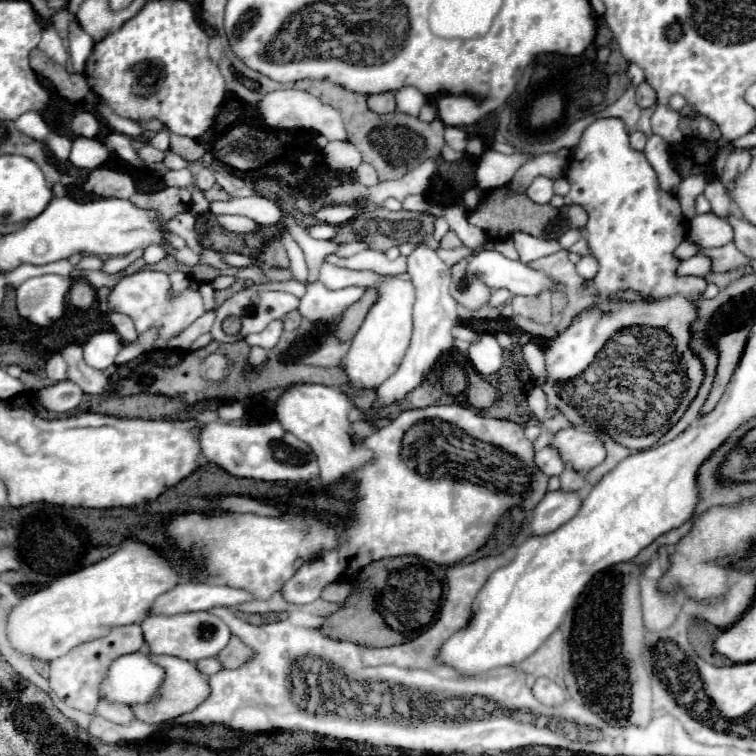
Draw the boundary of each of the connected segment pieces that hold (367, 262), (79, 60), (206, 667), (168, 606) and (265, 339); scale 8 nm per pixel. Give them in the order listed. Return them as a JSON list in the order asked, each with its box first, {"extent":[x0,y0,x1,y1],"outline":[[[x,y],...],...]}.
[{"extent":[326,249,406,275],"outline":[[[366,249],[354,257],[336,257],[336,255],[328,255],[326,257],[328,263],[334,263],[338,267],[348,267],[348,269],[370,269],[374,273],[380,275],[398,275],[398,273],[406,273],[404,269],[404,257],[398,257],[396,261],[388,261],[380,251],[374,249]]]},{"extent":[70,21,94,73],"outline":[[[74,21],[70,27],[70,63],[74,73],[82,73],[84,71],[84,63],[88,59],[88,55],[92,53],[94,47],[94,39],[88,37],[80,25]]]},{"extent":[196,657,222,675],"outline":[[[210,657],[210,659],[204,659],[204,661],[198,661],[196,667],[204,673],[204,675],[214,675],[218,671],[222,671],[222,663],[218,657]]]},{"extent":[150,583,250,615],"outline":[[[180,583],[154,601],[150,615],[178,615],[188,611],[208,611],[212,607],[234,607],[250,599],[250,593],[226,585]]]},{"extent":[246,321,282,349],"outline":[[[274,321],[264,331],[254,333],[254,335],[248,335],[246,337],[246,343],[248,345],[260,345],[264,349],[272,349],[278,343],[280,335],[282,335],[282,323],[280,321]]]}]

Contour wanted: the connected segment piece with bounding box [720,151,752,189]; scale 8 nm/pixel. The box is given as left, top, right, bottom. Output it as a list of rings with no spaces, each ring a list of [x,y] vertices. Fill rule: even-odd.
[[[736,151],[736,153],[732,153],[732,155],[726,159],[726,167],[724,167],[724,173],[722,173],[722,177],[720,177],[720,181],[722,181],[722,185],[724,185],[726,189],[732,189],[732,187],[734,187],[734,181],[738,179],[738,175],[748,169],[750,159],[752,159],[752,157],[750,157],[748,151]]]

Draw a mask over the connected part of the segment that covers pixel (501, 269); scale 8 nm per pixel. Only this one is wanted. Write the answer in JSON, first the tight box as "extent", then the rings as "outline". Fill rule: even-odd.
{"extent":[466,249,554,295],"outline":[[[478,249],[466,261],[466,275],[482,281],[484,285],[498,289],[506,287],[514,295],[536,295],[546,287],[554,287],[554,279],[548,279],[544,273],[512,261],[498,251]]]}

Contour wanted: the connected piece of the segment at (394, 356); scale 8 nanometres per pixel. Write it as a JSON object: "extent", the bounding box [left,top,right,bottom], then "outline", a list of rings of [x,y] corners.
{"extent":[342,277,414,389],"outline":[[[388,277],[388,281],[378,287],[378,293],[380,293],[378,303],[370,309],[362,327],[354,335],[350,351],[342,363],[348,383],[356,389],[378,389],[392,373],[396,373],[410,345],[412,305],[414,305],[412,283]]]}

